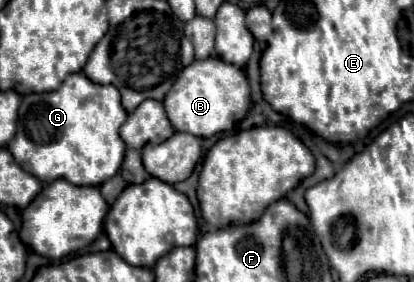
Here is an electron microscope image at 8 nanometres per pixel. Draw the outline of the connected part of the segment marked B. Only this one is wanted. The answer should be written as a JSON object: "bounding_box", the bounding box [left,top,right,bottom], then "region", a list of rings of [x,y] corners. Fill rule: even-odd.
{"bounding_box":[163,56,251,138],"region":[[[209,56],[207,60],[195,60],[183,68],[167,92],[163,106],[175,130],[209,138],[213,134],[233,130],[233,126],[245,118],[249,102],[251,96],[245,72],[229,62],[223,62],[219,56]]]}

